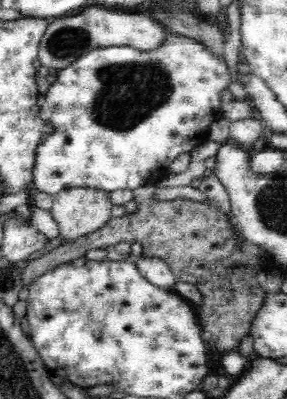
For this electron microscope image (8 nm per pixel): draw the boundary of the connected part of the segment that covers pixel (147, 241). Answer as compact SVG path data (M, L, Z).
M155 184L138 187L133 198L136 198L139 207L134 214L112 217L100 230L74 242L61 244L49 253L23 264L23 284L30 284L42 273L58 265L84 257L92 248L107 249L122 241L139 242L142 257L162 259L178 281L196 286L202 296L198 311L202 332L208 332L210 342L214 342L220 353L233 350L248 334L250 324L266 297L266 292L256 286L254 276L258 270L266 268L268 262L262 262L259 246L248 241L241 247L236 245L231 222L213 202L208 205L187 198L156 201L152 197L154 192Z

